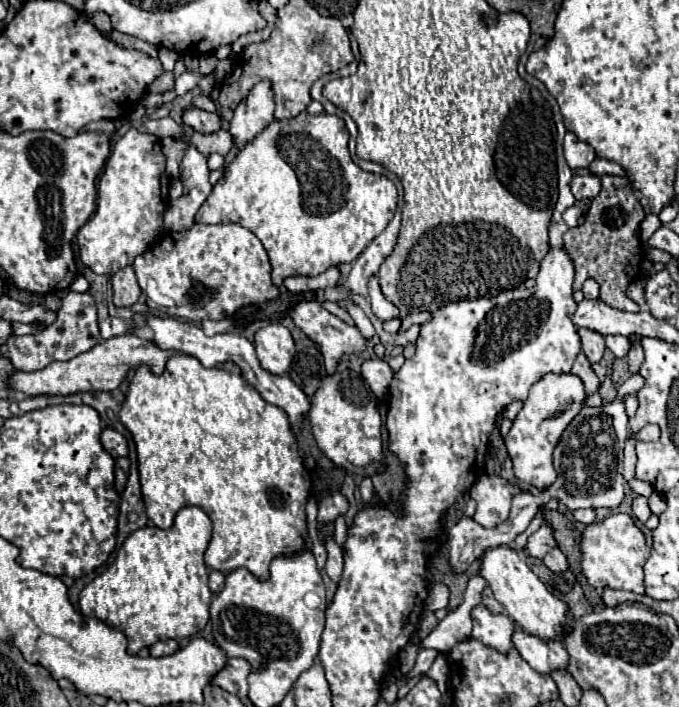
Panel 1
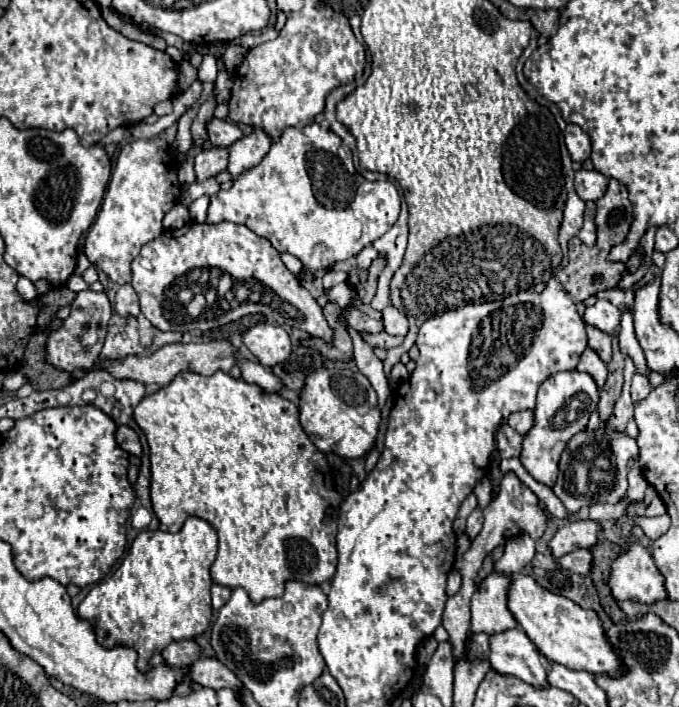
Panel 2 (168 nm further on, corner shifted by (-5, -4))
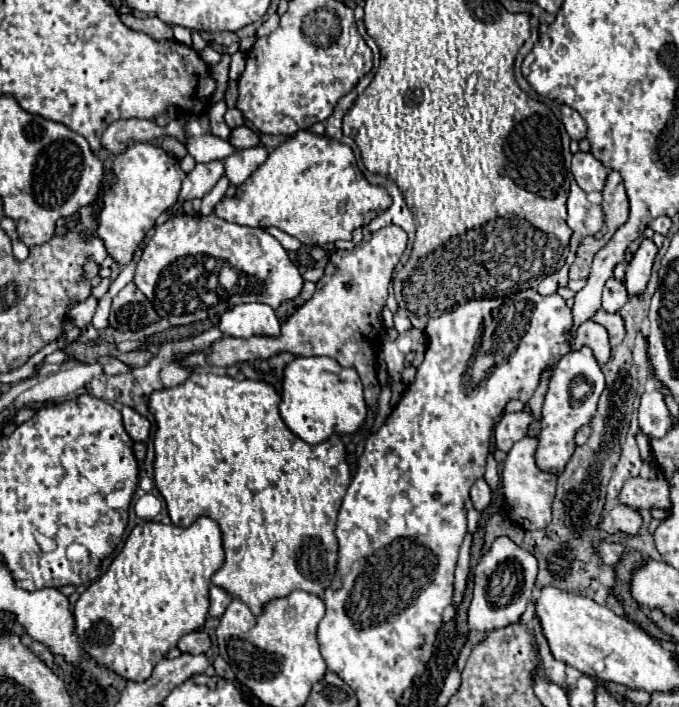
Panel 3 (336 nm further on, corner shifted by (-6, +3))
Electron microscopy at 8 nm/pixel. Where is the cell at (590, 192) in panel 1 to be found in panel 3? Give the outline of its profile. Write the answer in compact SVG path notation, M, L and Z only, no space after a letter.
M578 152L572 158L572 174L584 192L600 192L604 188L608 170L592 154Z

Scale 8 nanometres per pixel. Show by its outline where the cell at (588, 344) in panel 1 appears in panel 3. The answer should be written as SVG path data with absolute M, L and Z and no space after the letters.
M598 310L596 316L592 316L592 320L608 330L610 346L618 346L624 340L624 322L618 314L608 314L604 310Z

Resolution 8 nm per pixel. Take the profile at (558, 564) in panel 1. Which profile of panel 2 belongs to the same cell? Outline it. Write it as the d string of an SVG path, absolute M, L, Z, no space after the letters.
M579 549L579 551L567 553L559 559L559 565L573 573L589 575L591 573L591 549Z

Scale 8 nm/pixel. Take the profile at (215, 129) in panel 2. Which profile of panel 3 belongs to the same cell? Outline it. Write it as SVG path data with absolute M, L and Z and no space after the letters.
M238 126L238 128L232 128L232 134L228 138L228 142L240 150L240 148L250 148L250 146L256 146L260 140L258 140L258 134L248 128L248 126Z

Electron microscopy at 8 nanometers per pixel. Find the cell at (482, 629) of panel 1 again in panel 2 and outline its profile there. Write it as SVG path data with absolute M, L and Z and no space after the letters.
M521 629L491 635L489 663L495 671L515 675L533 687L549 687L541 653Z

